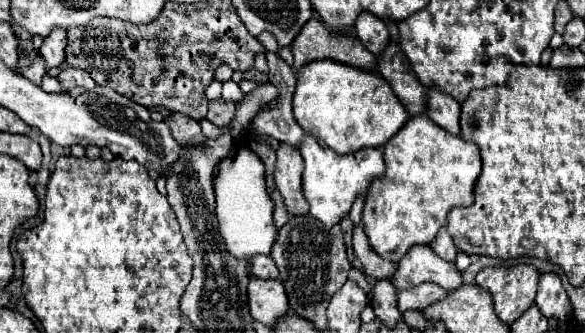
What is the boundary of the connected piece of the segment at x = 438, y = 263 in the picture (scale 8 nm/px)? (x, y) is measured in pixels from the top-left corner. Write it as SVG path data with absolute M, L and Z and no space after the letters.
M414 246L398 262L398 272L394 274L392 284L402 290L424 282L436 282L446 290L454 290L464 284L462 272L454 268L454 262L442 260L430 246Z

